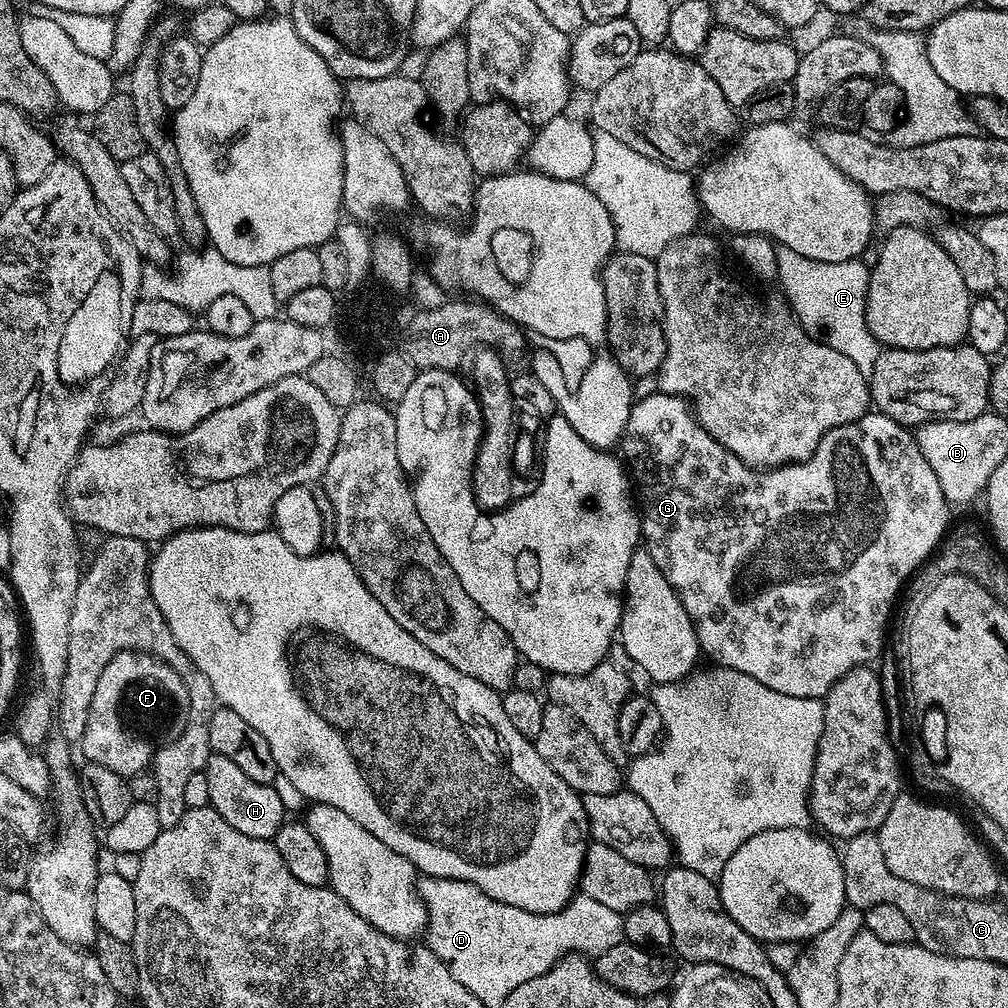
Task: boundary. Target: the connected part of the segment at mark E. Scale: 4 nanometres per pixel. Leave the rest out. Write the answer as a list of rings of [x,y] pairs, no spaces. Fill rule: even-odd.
[[[777,247],[776,250],[776,280],[784,287],[782,295],[800,325],[813,340],[822,341],[838,350],[838,354],[846,354],[846,358],[850,358],[850,362],[854,362],[866,378],[874,370],[874,362],[878,362],[882,345],[876,341],[874,334],[870,334],[870,326],[866,326],[866,290],[870,268],[864,262],[860,258],[846,262],[814,262],[814,258],[802,258],[802,254],[794,254],[794,250],[789,248]]]

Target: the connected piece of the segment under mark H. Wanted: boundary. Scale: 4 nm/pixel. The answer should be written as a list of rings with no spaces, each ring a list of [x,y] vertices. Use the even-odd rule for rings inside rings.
[[[213,752],[204,767],[206,782],[210,785],[210,806],[234,826],[241,834],[250,834],[250,838],[272,840],[279,828],[286,822],[284,816],[284,800],[271,784],[254,782],[230,758],[222,758],[222,754]]]

